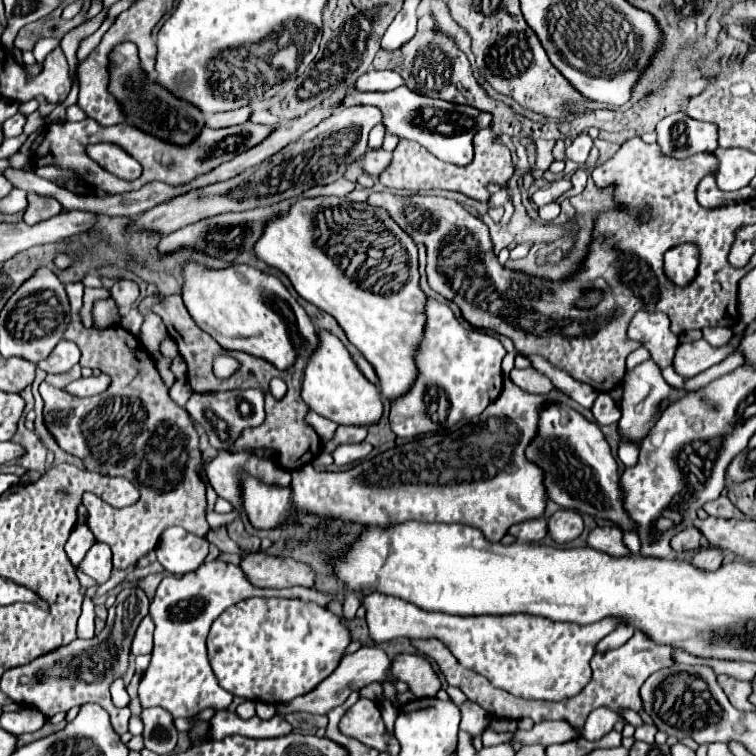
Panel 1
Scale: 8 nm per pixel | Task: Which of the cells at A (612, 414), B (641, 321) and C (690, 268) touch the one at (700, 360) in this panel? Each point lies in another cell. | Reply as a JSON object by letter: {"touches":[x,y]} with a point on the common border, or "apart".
{"A":"apart","B":{"touches":[674,353]},"C":"apart"}

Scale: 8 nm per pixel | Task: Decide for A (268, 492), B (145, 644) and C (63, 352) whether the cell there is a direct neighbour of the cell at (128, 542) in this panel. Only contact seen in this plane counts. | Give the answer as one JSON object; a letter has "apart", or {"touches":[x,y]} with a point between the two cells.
{"A":"apart","B":"apart","C":{"touches":[77,346]}}

